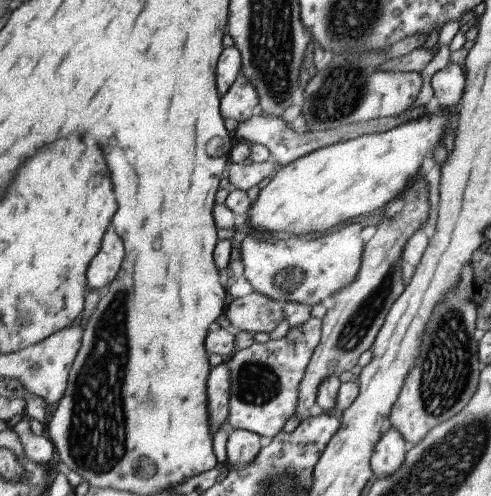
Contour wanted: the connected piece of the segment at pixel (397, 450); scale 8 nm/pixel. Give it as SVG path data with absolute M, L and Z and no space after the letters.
M389 426L375 442L373 456L371 456L371 469L374 470L375 475L381 477L393 474L403 464L407 447L401 434L393 426Z

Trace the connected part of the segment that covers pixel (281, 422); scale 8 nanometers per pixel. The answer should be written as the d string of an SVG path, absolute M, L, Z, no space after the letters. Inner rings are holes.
M312 317L303 326L290 326L283 338L237 350L227 360L232 382L228 418L232 430L245 429L272 439L285 430L285 424L298 408L299 388L321 339L321 328L322 320Z

